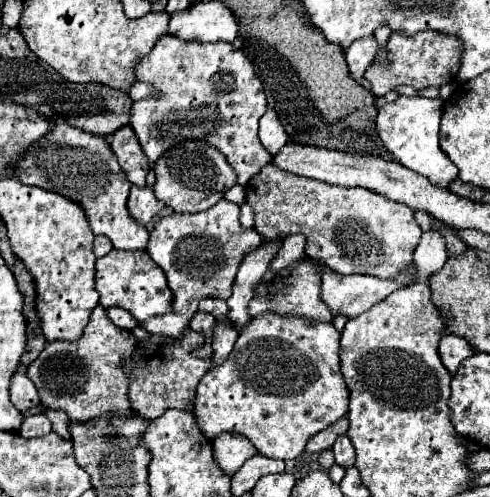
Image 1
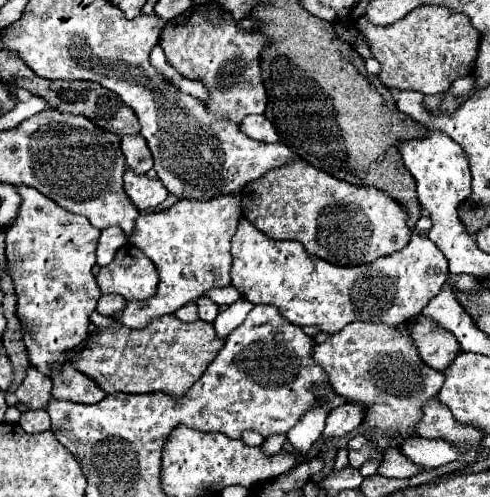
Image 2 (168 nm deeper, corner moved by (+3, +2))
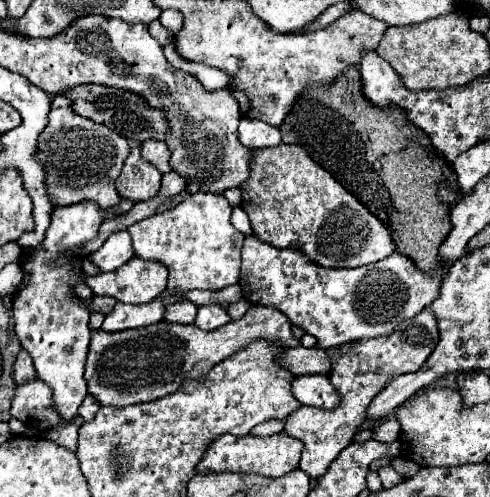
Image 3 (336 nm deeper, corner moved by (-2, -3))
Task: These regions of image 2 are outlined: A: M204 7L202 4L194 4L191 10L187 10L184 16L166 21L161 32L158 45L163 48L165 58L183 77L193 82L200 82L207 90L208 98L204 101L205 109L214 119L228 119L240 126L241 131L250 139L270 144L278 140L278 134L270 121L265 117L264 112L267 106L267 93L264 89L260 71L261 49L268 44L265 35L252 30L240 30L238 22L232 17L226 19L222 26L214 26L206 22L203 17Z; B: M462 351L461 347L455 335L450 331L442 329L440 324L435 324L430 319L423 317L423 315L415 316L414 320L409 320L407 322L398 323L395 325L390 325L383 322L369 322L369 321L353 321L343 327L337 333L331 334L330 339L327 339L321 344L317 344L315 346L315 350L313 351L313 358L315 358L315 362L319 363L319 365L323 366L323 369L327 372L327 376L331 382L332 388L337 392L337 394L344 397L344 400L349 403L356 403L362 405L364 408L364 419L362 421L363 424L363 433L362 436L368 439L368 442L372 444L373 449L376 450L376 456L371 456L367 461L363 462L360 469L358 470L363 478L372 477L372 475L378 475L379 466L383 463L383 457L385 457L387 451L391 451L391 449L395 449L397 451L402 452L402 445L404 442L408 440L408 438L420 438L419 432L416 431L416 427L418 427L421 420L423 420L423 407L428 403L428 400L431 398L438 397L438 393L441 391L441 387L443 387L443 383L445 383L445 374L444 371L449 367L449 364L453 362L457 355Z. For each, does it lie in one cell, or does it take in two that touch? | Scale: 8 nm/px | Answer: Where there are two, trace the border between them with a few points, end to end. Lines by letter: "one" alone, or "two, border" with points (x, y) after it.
A: two, border (263, 114), (249, 114), (240, 123), (240, 126)
B: two, border (412, 320), (409, 334), (418, 350), (418, 354), (430, 366), (443, 372)

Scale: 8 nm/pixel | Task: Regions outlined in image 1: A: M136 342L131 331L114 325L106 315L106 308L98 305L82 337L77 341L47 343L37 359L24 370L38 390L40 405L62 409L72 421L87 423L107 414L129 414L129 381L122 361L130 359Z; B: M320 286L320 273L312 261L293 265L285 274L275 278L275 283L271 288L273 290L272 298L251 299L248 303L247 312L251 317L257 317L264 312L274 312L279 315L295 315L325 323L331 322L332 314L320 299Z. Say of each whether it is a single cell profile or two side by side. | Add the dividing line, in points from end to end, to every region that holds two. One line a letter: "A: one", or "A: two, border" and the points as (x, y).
A: one
B: one

